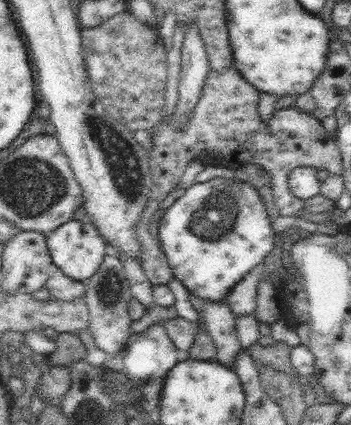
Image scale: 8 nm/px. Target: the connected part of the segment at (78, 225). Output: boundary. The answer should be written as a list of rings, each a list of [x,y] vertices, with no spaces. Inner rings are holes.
[[[71,219],[56,230],[46,235],[47,247],[54,265],[74,281],[88,282],[89,278],[98,271],[108,251],[108,246],[102,238],[96,225],[87,220]]]

